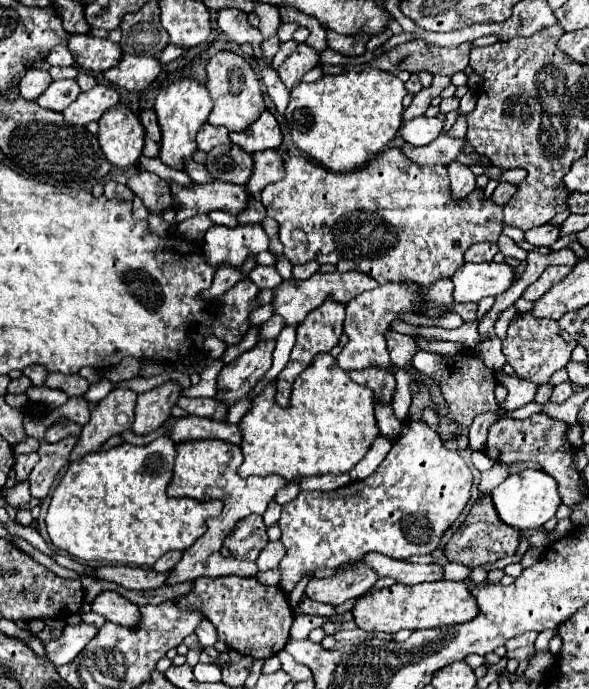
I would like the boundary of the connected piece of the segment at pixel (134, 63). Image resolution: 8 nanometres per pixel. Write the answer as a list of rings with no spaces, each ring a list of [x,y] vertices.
[[[123,55],[119,65],[103,71],[103,77],[123,89],[141,91],[145,89],[161,71],[161,65],[155,57],[145,55]]]

